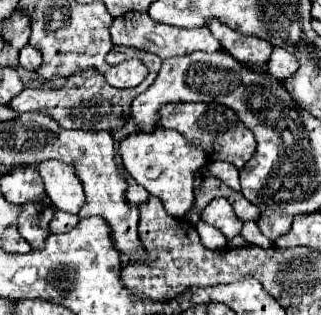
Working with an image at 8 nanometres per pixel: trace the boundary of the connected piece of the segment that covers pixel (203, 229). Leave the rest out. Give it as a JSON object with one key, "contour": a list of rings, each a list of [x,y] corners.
{"contour":[[[198,222],[196,224],[196,230],[200,234],[200,240],[206,248],[210,250],[216,250],[216,252],[222,252],[226,248],[226,238],[222,236],[222,232],[218,232],[214,226],[208,226],[206,222]]]}

